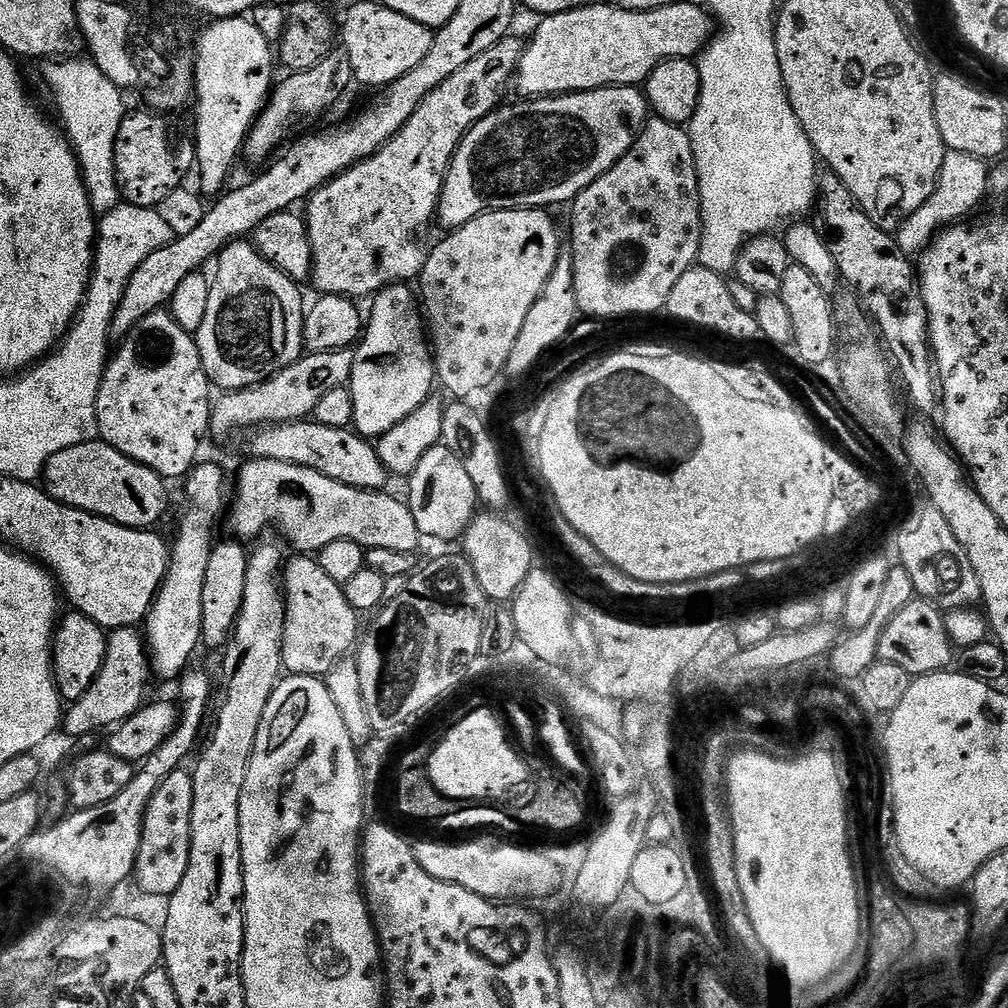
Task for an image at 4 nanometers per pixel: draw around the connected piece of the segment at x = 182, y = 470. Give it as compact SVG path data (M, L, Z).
M161 310L142 318L119 344L120 349L111 353L98 392L99 439L126 454L126 458L154 470L165 481L187 477L201 459L200 447L204 435L207 437L210 432L214 403L214 388L202 366L195 335L182 330L171 311Z

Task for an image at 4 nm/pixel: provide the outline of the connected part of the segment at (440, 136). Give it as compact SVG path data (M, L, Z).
M512 34L505 36L503 40L499 40L494 46L490 46L490 50L486 50L486 54L478 54L478 58L474 58L474 62L466 62L466 66L462 66L462 70L457 70L456 73L450 74L450 78L446 78L446 82L442 82L442 86L430 90L430 94L426 94L426 98L422 98L418 110L414 110L414 114L410 114L410 122L406 122L406 126L402 126L402 130L398 130L398 134L394 138L390 138L390 142L386 142L386 146L382 146L382 150L378 150L370 158L362 161L362 163L354 165L349 172L343 172L341 176L336 176L329 184L323 184L310 197L306 204L306 207L308 207L306 223L310 246L312 247L311 283L313 285L316 284L317 293L325 296L347 296L349 298L368 296L367 298L372 298L375 297L376 293L384 288L388 288L391 284L412 282L419 277L420 271L424 269L426 252L425 249L422 250L415 244L416 235L431 220L433 223L434 217L437 215L440 206L440 195L444 193L444 186L448 179L448 167L452 165L452 159L462 142L462 138L478 121L486 118L489 114L496 111L497 108L501 107L502 101L505 99L505 97L503 98L504 91L510 88L510 85L513 83L516 70L520 67L520 56L522 53L522 44L519 44L514 37L515 35Z

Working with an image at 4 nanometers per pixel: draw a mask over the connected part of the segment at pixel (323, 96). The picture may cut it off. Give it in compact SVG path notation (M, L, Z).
M333 50L318 66L314 66L308 72L289 75L287 78L289 80L280 80L272 88L267 104L249 130L247 140L244 141L243 159L248 159L252 164L263 165L273 159L272 151L291 134L292 127L296 124L296 115L305 116L308 120L322 115L327 108L334 107L343 98L344 91L354 84L350 58L343 50Z

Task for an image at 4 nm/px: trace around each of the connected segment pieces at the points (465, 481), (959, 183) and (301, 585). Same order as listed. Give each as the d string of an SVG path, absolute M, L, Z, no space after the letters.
M451 447L431 448L422 458L422 462L418 462L418 470L412 472L407 484L406 503L410 514L414 514L414 522L421 537L459 541L464 531L471 526L472 519L478 515L474 478L466 474L463 459Z
M945 151L942 162L942 174L936 183L934 194L923 204L919 210L906 218L906 222L895 233L896 241L903 252L919 254L932 243L937 232L963 221L976 206L983 202L984 196L989 195L988 173L989 161L978 158L974 154L962 154L961 152Z
M296 554L282 569L284 590L284 667L293 676L327 677L348 652L357 647L361 635L358 613L350 606L343 587L326 570L319 559L308 554Z

